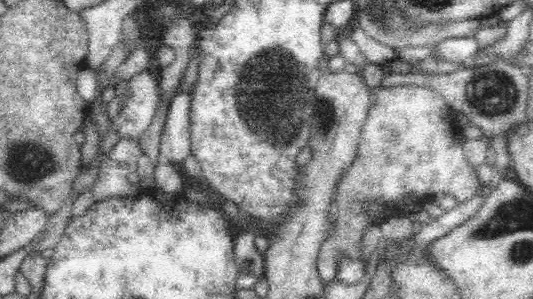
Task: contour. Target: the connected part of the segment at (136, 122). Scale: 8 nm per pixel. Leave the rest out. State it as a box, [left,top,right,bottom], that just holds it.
[110,68,160,140]

